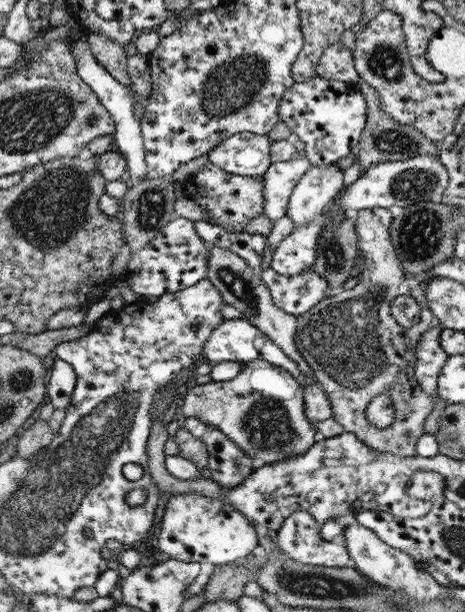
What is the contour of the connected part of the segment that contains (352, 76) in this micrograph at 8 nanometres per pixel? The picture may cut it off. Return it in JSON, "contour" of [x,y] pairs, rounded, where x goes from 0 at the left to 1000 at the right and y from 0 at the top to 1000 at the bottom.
{"contour":[[[733,67],[703,77],[680,113],[682,124],[735,134],[770,134],[759,83],[744,80]]]}

